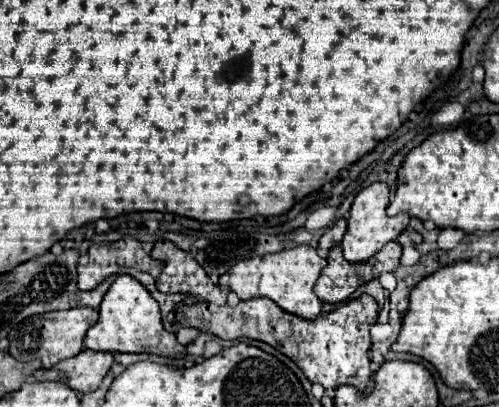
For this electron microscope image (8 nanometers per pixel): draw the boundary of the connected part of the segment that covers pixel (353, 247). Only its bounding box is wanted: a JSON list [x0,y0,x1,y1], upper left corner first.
[341,182,409,262]

